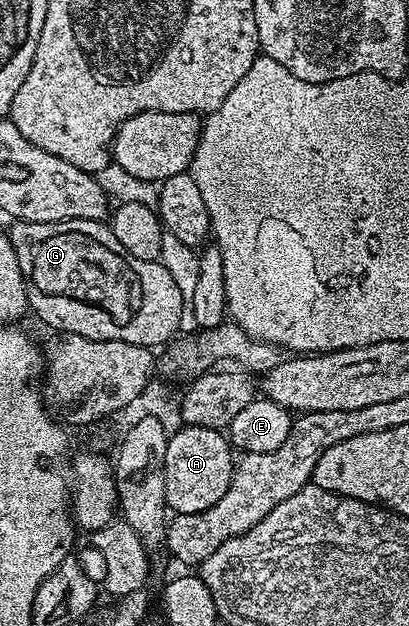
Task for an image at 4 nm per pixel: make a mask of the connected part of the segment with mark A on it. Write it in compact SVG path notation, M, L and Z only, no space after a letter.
M182 426L179 429L169 437L164 457L166 507L174 514L200 514L224 498L224 490L232 482L236 456L229 439L217 428Z

